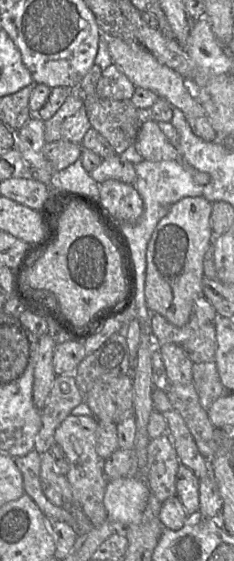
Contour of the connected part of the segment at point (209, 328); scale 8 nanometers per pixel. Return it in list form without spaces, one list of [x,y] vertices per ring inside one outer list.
[[[215,324],[200,327],[181,347],[193,363],[213,362],[217,350]]]

